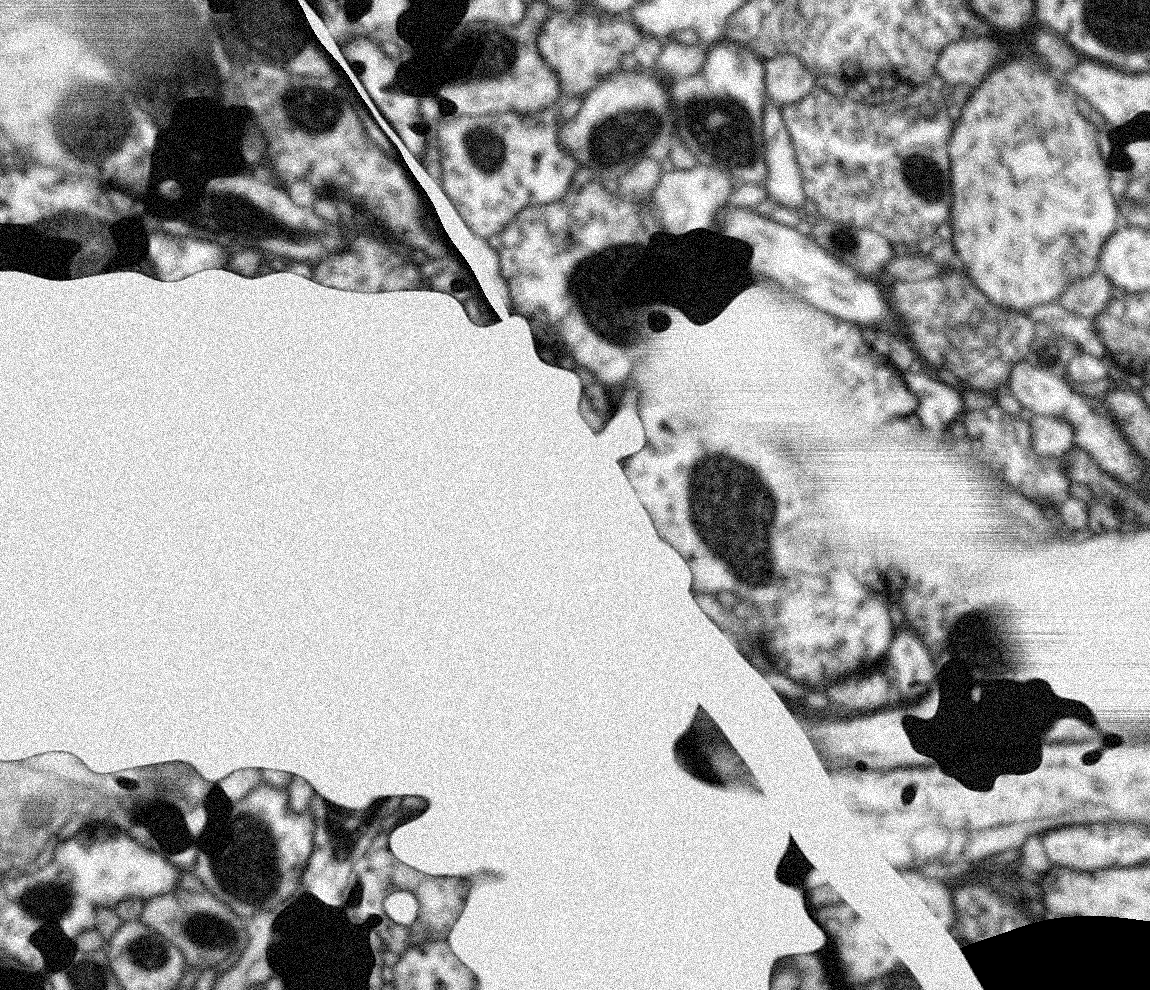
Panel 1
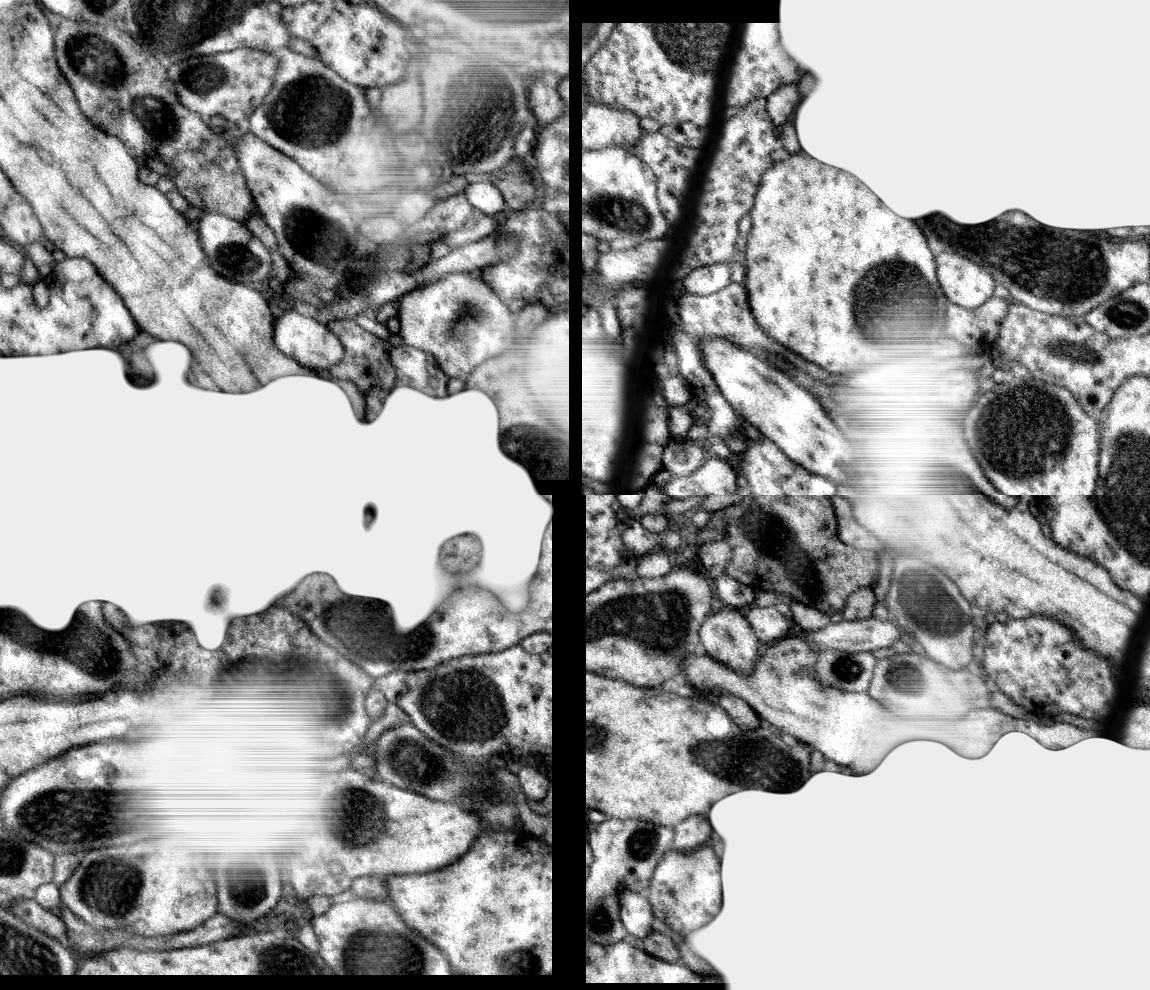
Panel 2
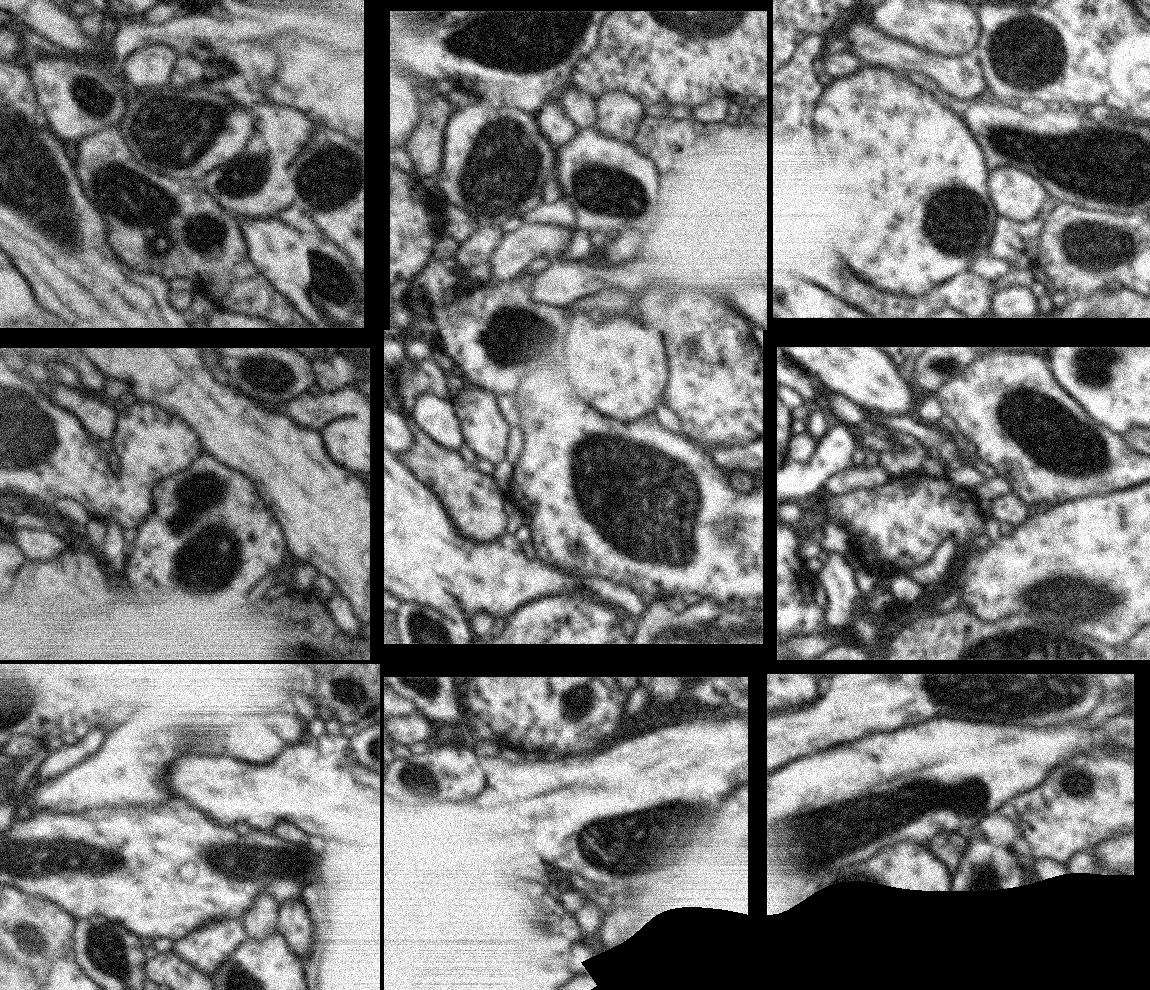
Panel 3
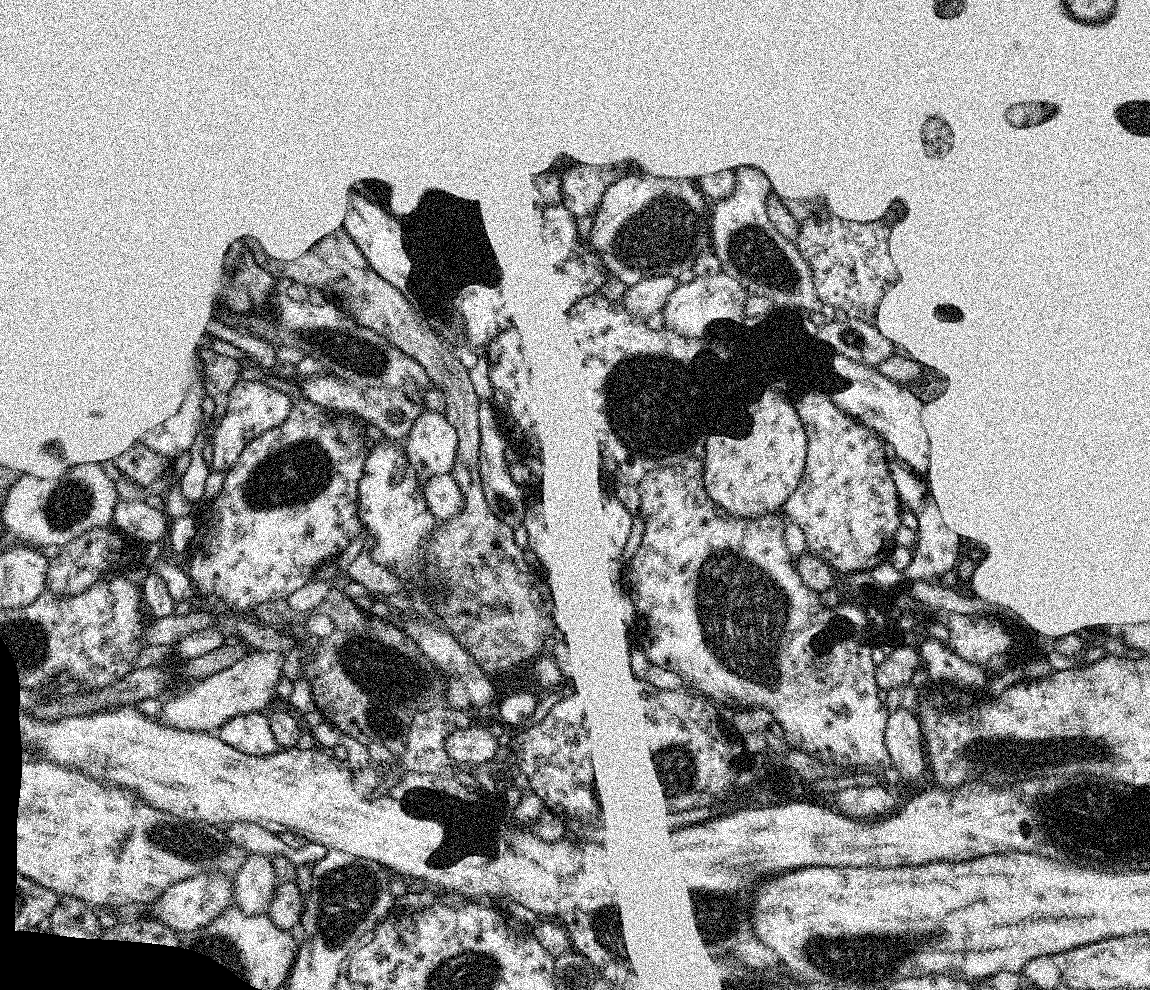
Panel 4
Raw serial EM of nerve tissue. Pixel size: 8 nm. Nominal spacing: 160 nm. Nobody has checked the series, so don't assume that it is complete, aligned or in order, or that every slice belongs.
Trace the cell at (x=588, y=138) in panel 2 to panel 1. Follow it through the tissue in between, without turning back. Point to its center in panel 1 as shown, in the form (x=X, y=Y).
(x=788, y=81)

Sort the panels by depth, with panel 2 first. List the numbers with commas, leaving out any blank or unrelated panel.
2, 3, 4, 1

